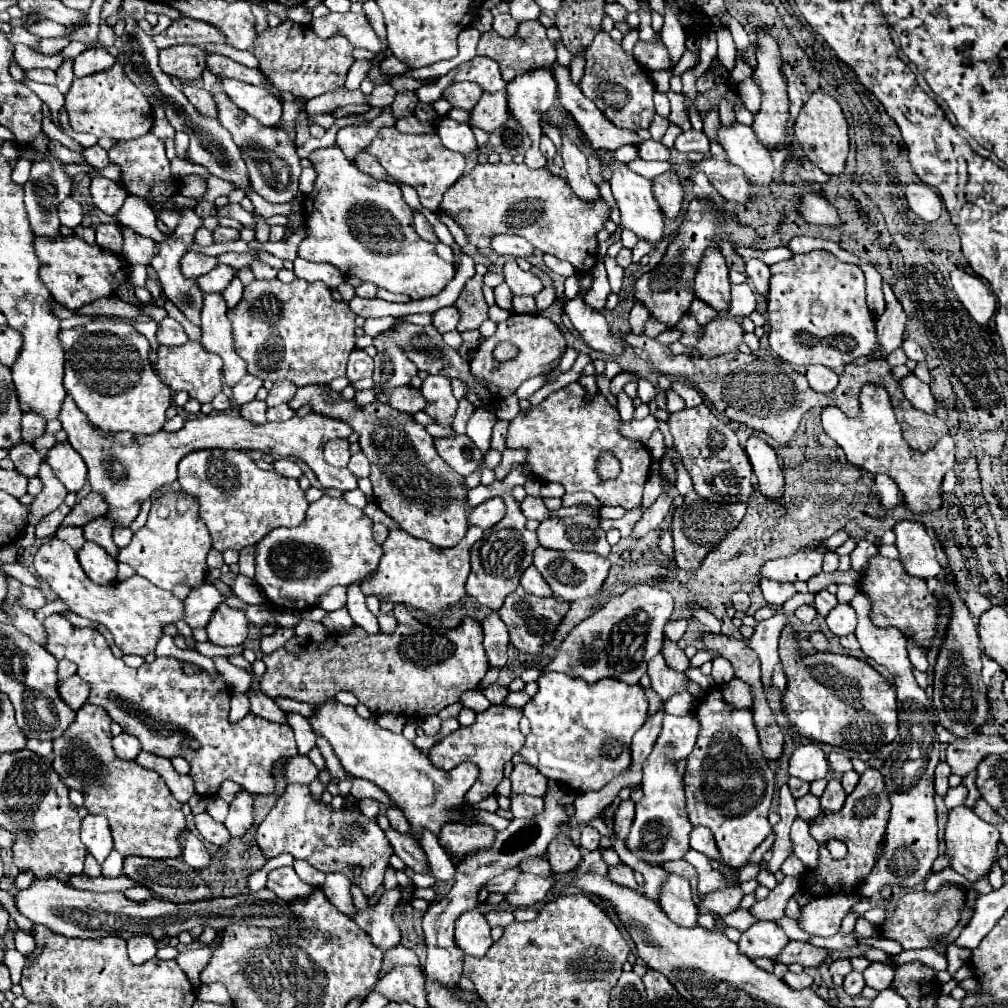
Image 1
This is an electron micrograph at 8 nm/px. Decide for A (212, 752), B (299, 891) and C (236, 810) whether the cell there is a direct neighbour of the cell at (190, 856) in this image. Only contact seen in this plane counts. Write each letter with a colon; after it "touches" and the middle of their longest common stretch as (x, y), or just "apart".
A: apart
B: apart
C: apart

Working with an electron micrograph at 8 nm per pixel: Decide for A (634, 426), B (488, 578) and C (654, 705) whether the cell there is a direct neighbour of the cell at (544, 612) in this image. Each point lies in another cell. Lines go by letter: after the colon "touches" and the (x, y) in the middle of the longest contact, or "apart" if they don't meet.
A: apart
B: touches (505, 598)
C: apart

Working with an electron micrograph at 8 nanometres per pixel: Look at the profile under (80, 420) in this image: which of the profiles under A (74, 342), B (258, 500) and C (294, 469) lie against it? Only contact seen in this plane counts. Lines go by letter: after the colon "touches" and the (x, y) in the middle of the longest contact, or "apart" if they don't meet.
A: touches (104, 430)
B: touches (203, 449)
C: touches (285, 457)

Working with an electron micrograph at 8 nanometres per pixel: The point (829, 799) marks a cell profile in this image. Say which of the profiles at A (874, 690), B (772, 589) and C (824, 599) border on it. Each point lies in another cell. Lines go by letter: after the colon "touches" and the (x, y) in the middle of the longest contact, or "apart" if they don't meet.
A: apart
B: apart
C: apart

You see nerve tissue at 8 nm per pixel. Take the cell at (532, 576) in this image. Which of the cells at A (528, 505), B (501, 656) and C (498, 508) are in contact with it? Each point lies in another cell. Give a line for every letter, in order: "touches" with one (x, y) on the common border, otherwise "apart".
A: apart
B: apart
C: apart

